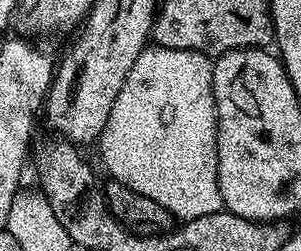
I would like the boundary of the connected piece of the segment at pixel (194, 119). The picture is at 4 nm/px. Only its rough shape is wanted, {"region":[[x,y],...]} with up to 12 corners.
{"region":[[149,45],[98,139],[173,219],[224,210],[213,59]]}

